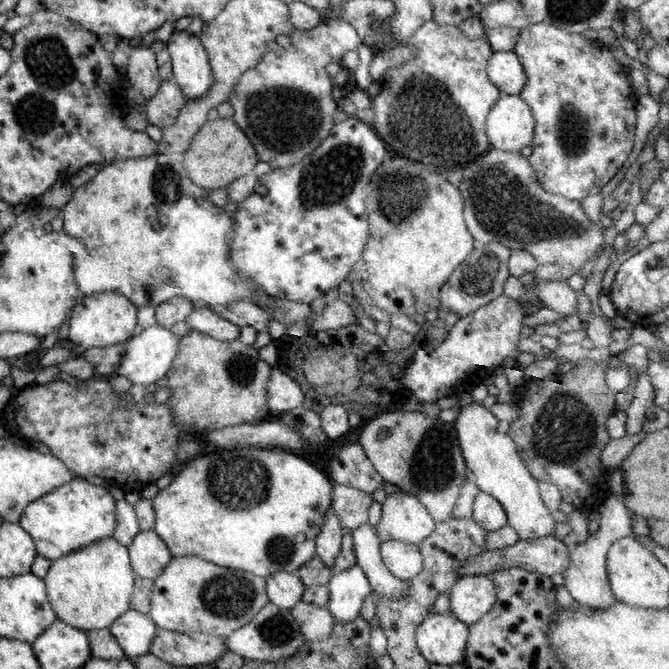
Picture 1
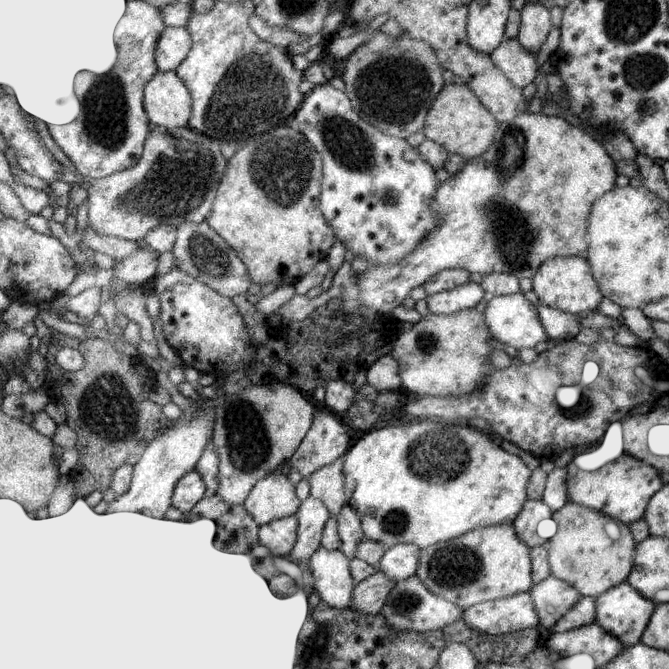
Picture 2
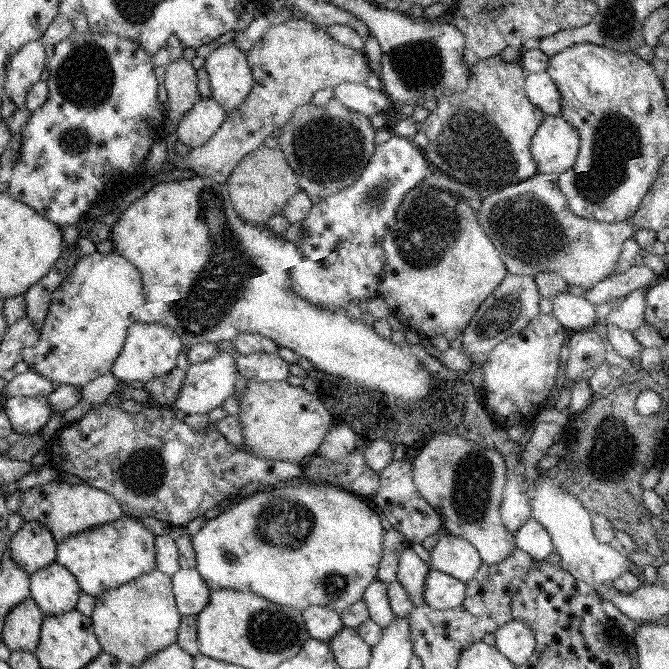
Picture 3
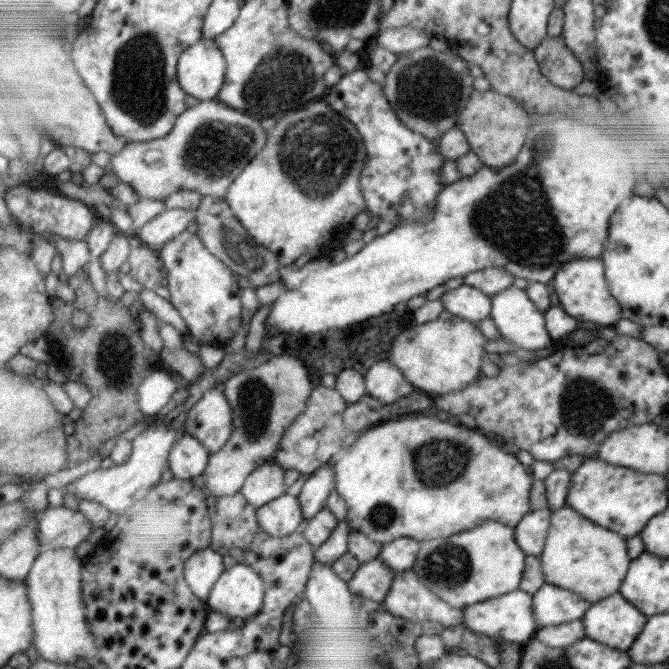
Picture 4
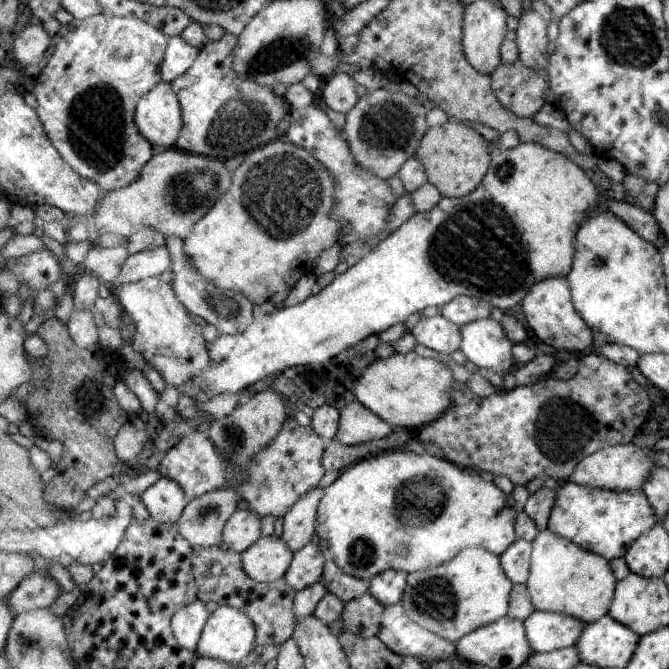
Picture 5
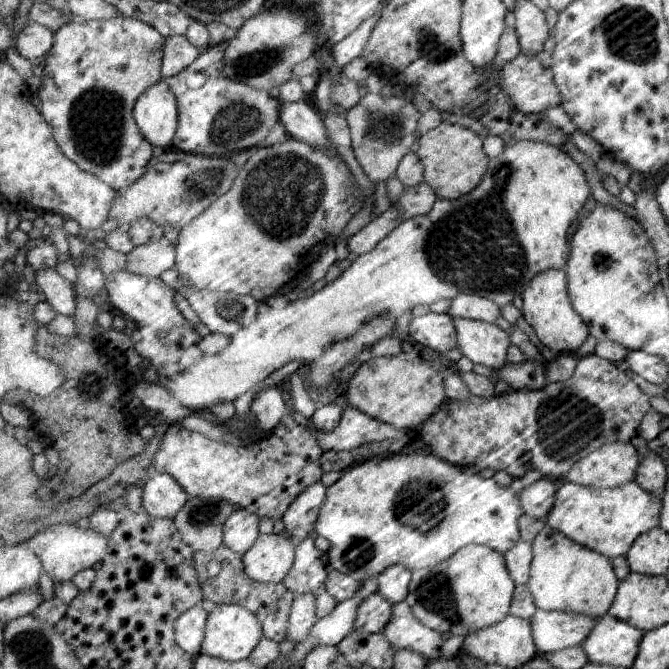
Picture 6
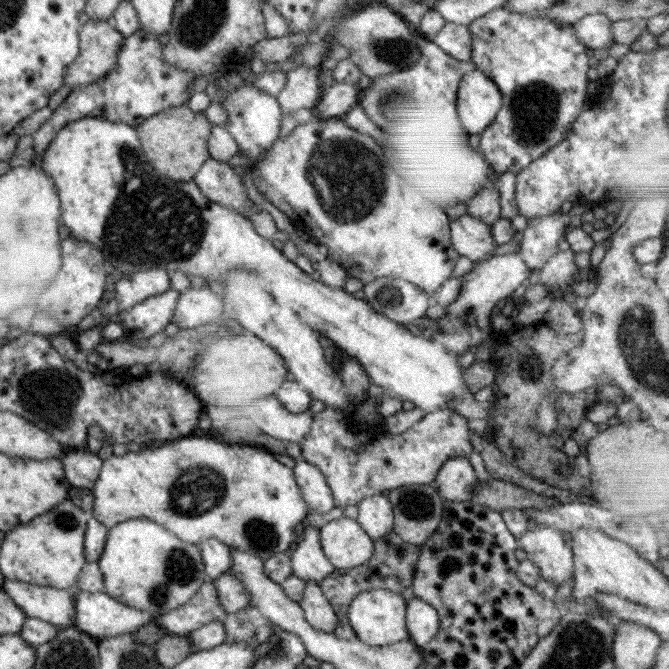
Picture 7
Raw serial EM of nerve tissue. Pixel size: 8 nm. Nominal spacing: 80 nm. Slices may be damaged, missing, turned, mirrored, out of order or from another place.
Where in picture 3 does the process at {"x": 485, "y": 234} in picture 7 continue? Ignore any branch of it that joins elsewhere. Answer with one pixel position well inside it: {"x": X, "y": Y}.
{"x": 574, "y": 314}

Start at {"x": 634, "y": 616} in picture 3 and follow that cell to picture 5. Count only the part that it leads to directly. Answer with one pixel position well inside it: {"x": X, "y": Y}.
{"x": 38, "y": 591}

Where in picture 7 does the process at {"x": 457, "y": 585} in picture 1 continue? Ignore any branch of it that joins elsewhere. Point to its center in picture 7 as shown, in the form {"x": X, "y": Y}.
{"x": 421, "y": 622}

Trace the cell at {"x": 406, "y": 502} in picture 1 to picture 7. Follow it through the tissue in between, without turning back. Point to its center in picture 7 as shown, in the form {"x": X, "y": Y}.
{"x": 374, "y": 515}

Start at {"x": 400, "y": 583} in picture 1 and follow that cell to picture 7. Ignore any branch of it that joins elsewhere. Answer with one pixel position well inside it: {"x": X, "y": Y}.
{"x": 309, "y": 483}

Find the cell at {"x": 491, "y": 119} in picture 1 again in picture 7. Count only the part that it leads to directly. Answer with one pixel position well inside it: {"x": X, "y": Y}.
{"x": 477, "y": 99}

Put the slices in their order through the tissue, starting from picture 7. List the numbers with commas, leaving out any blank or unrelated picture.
7, 6, 5, 4, 3, 2, 1

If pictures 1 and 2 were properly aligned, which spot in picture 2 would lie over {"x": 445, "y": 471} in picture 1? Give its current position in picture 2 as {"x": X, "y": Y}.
{"x": 231, "y": 451}

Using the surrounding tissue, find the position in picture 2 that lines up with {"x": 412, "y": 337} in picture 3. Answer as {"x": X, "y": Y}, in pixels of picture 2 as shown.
{"x": 300, "y": 280}

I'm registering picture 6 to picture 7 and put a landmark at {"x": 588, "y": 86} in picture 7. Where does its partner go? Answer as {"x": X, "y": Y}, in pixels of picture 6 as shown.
{"x": 43, "y": 94}

